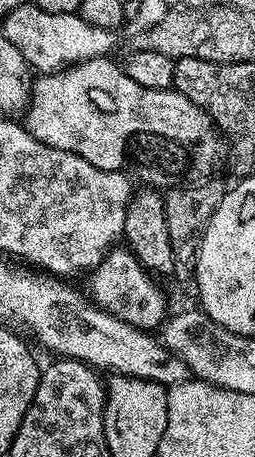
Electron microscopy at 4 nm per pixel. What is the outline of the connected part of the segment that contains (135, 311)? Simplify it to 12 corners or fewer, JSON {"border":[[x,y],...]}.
{"border":[[127,246],[92,268],[86,291],[141,329],[169,318],[168,299]]}

